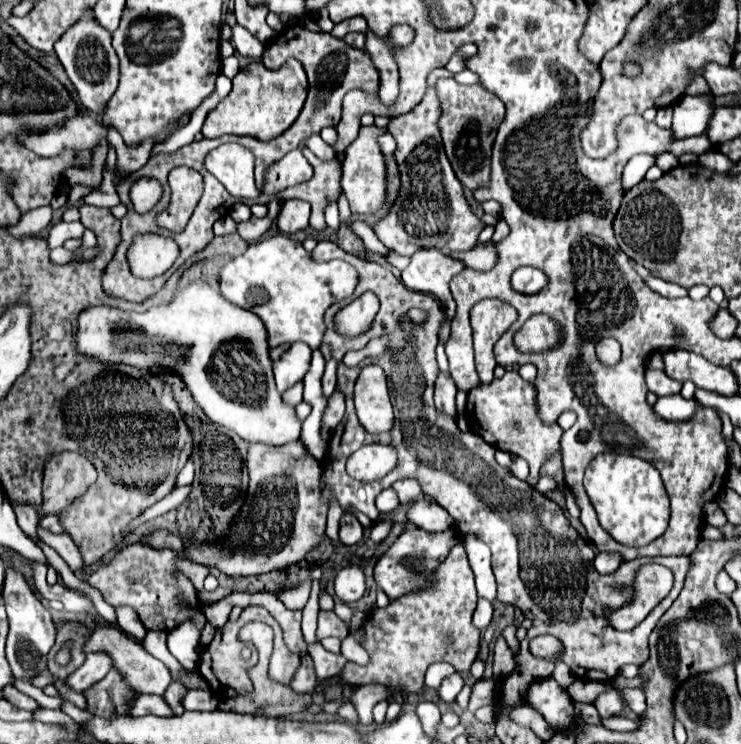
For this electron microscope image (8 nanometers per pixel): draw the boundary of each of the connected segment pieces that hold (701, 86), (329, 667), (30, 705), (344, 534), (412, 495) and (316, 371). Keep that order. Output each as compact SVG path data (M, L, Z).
M691 72L691 80L687 84L687 92L685 94L701 94L701 92L709 92L705 78L703 76L695 76L695 72Z
M313 642L307 646L307 654L313 658L313 664L315 664L315 670L317 670L317 676L319 680L323 678L331 678L335 674L339 674L343 670L343 664L347 664L345 656L343 654L333 654L333 652L327 652L321 642Z
M7 684L7 686L3 688L3 692L5 692L5 698L7 698L13 706L17 706L17 708L23 708L23 710L29 710L29 712L39 710L39 704L37 704L33 698L29 698L27 694L19 692L15 686Z
M343 514L341 522L339 522L339 540L347 546L359 542L363 538L363 526L359 524L359 520L353 514Z
M401 480L401 482L395 482L391 488L397 492L399 506L409 506L415 500L419 500L423 494L417 480Z
M313 350L309 372L307 372L305 378L303 378L303 382L305 382L305 398L303 398L303 400L311 406L311 414L309 414L309 416L305 418L305 422L303 422L303 428L305 428L305 430L315 430L315 428L319 428L323 410L325 410L325 406L327 406L321 383L324 368L325 360L323 360L323 354L321 354L319 350Z

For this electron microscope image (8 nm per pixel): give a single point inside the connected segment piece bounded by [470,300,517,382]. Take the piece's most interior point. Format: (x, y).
(489, 320)

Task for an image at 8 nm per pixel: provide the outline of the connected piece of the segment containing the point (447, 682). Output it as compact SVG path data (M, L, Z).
M455 672L455 674L451 674L449 678L443 680L443 684L441 684L441 688L439 688L439 696L441 696L445 702L453 702L453 700L457 698L457 694L461 692L463 684L465 684L465 682L463 682L461 674Z

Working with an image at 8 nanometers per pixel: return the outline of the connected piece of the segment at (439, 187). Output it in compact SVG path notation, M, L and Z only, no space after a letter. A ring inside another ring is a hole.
M429 88L425 92L421 104L417 104L411 112L393 118L391 124L387 126L387 132L395 134L395 142L397 142L395 162L397 162L397 170L399 170L399 178L401 178L401 188L399 188L399 196L397 196L395 204L389 208L389 214L385 218L381 218L379 222L375 222L371 228L377 234L377 238L395 254L413 254L423 248L435 248L443 254L471 250L477 244L479 232L485 228L485 224L479 220L479 216L475 216L473 210L469 208L463 186L455 178L455 172L449 166L449 160L443 152L441 134L437 128L439 114L441 114L439 98L435 94L435 88Z

